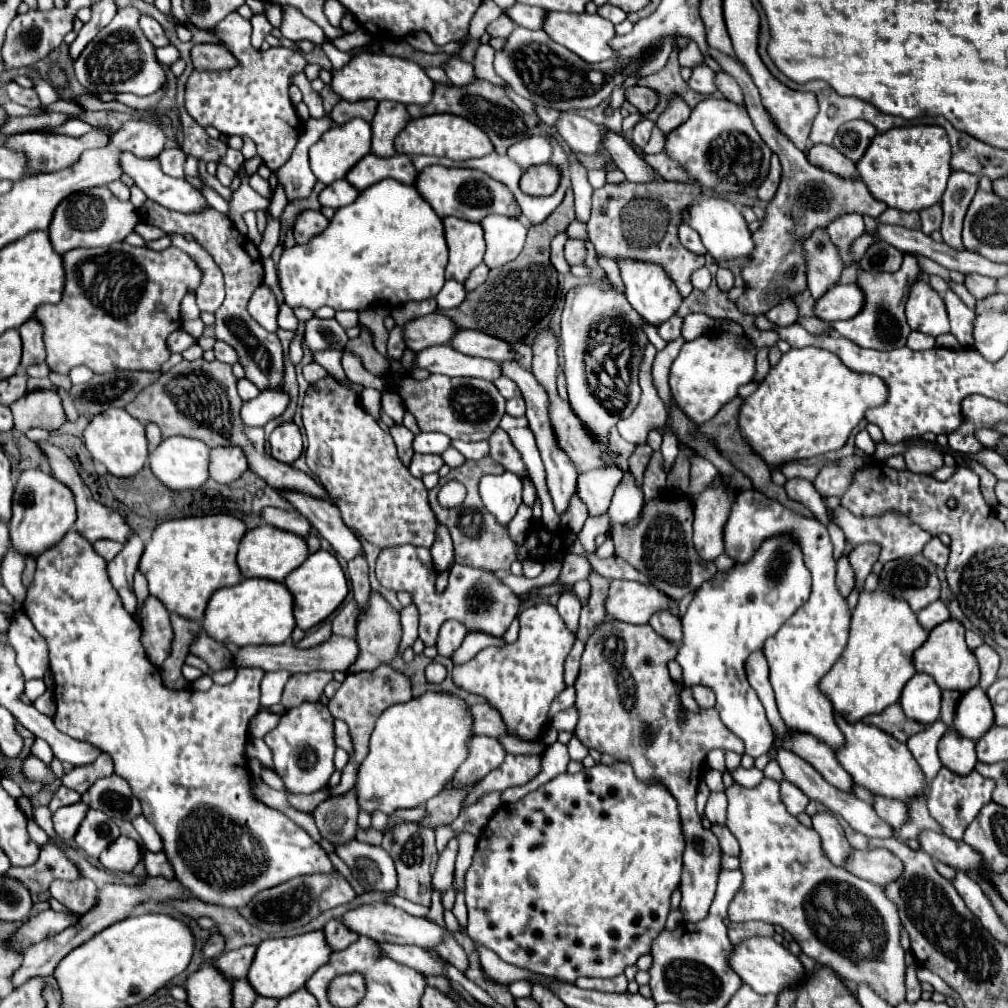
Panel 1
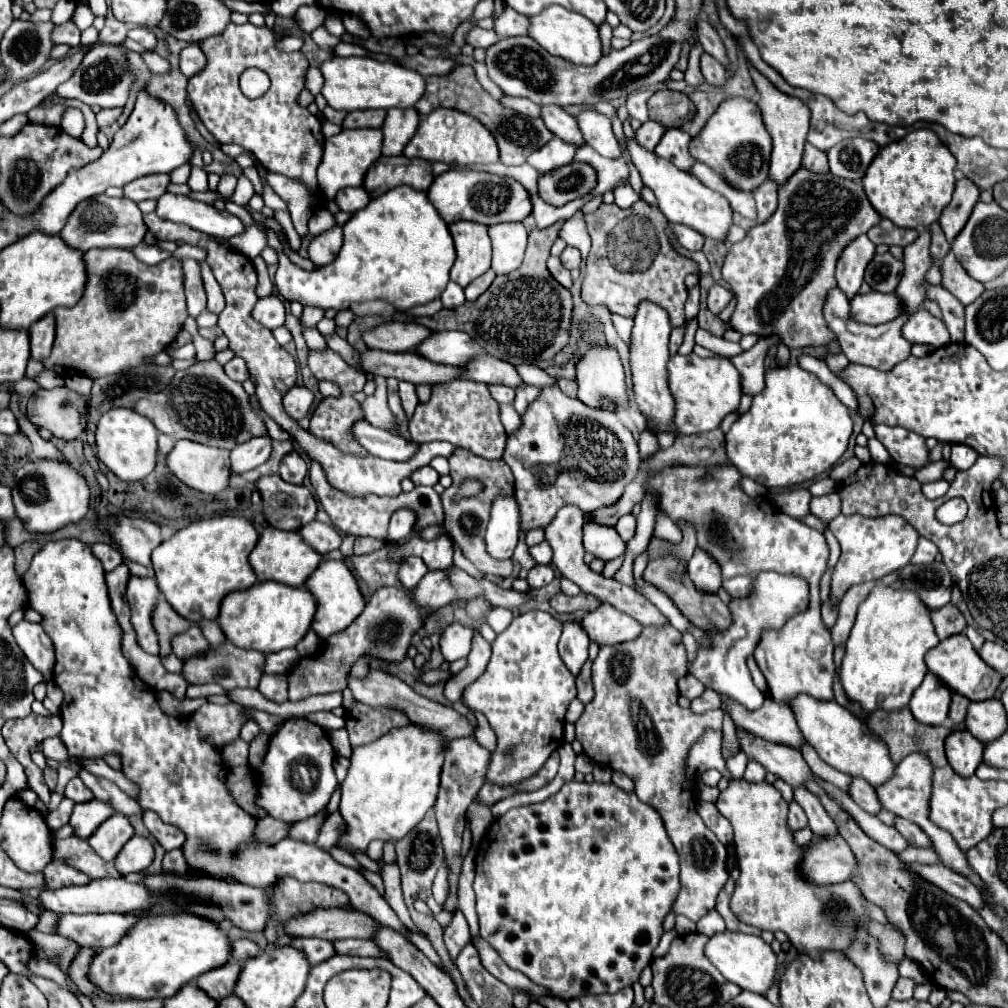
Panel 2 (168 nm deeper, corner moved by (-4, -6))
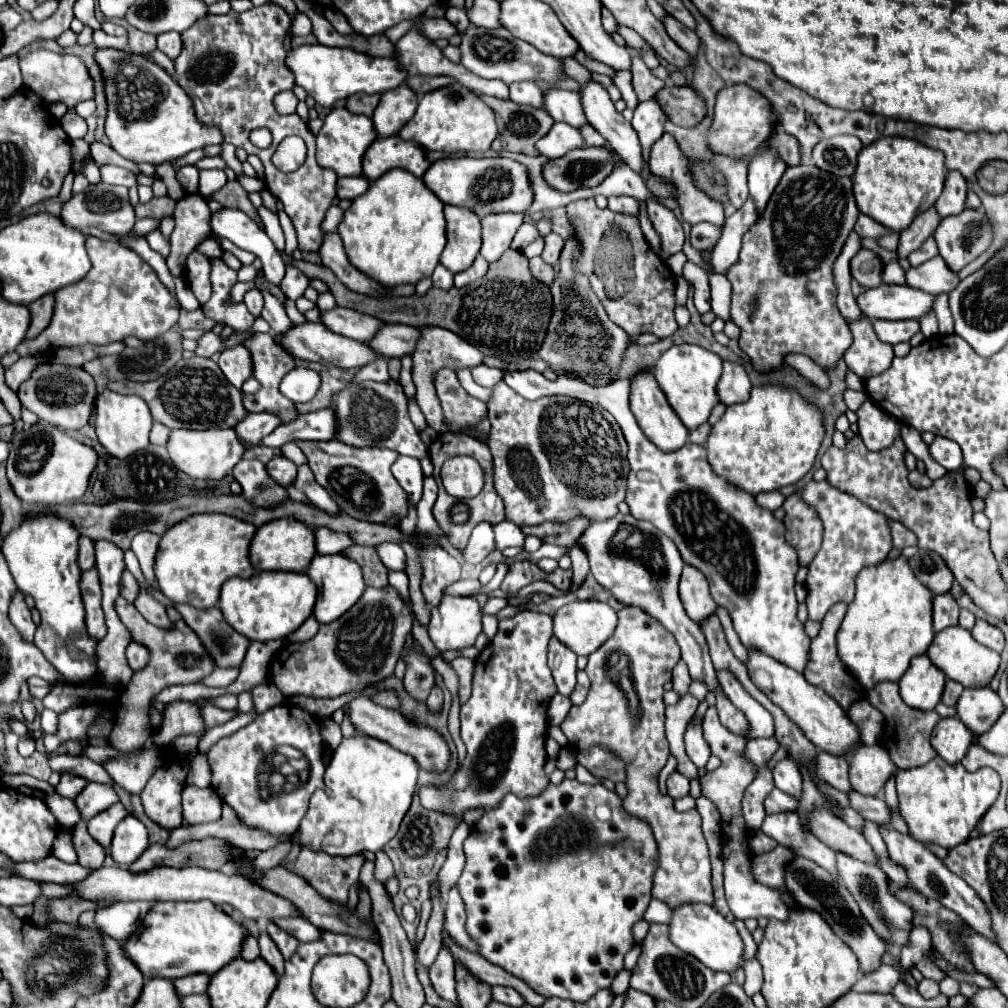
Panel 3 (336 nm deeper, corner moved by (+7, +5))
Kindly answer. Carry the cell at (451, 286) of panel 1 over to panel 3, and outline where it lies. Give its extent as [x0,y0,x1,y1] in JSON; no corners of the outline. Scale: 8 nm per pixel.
[433,264,453,288]

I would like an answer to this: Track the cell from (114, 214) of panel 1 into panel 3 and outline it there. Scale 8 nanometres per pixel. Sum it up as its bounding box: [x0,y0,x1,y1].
[61,182,137,234]

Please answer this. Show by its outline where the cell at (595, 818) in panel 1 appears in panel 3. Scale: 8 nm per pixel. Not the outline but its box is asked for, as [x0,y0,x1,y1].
[457,780,657,1002]

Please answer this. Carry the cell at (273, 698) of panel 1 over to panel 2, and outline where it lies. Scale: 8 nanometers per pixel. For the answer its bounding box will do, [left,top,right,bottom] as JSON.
[258,673,288,703]

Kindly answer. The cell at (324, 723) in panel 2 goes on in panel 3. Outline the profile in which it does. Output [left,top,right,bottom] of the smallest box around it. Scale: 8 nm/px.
[299,734,417,856]

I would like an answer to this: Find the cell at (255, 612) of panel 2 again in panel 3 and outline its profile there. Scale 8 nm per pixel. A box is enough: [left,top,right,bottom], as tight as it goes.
[219,572,317,640]

